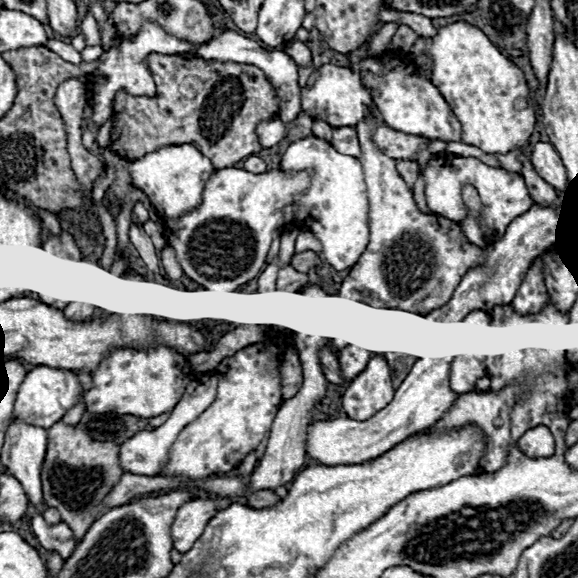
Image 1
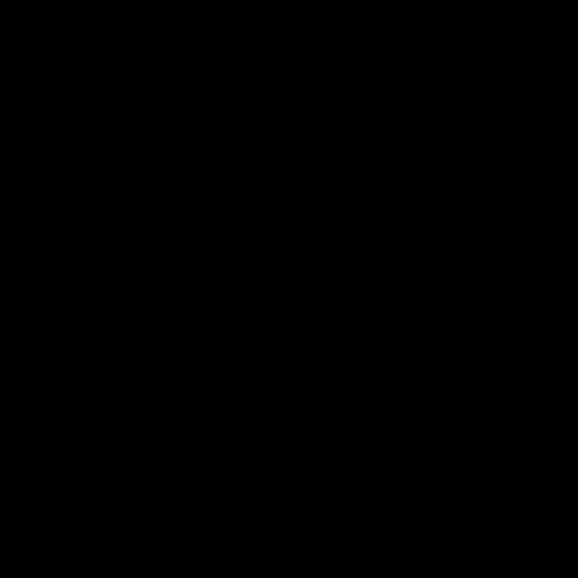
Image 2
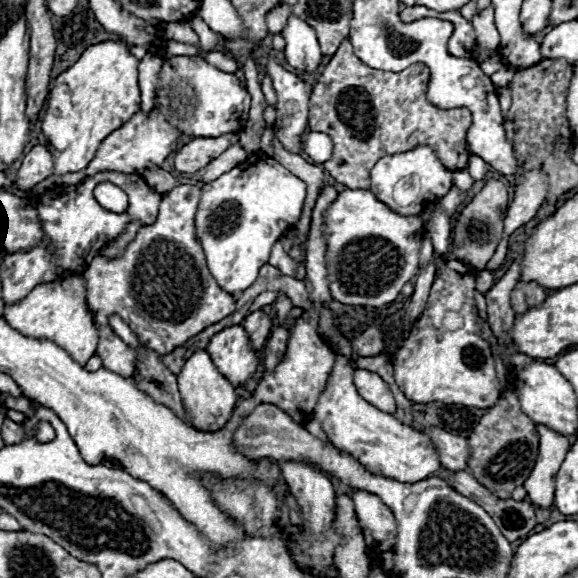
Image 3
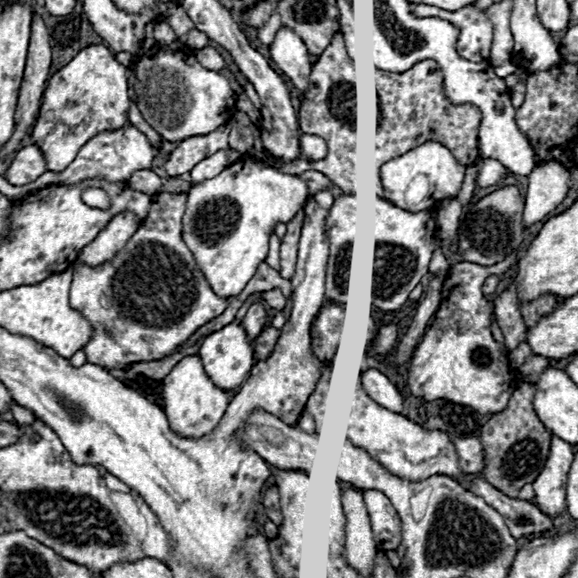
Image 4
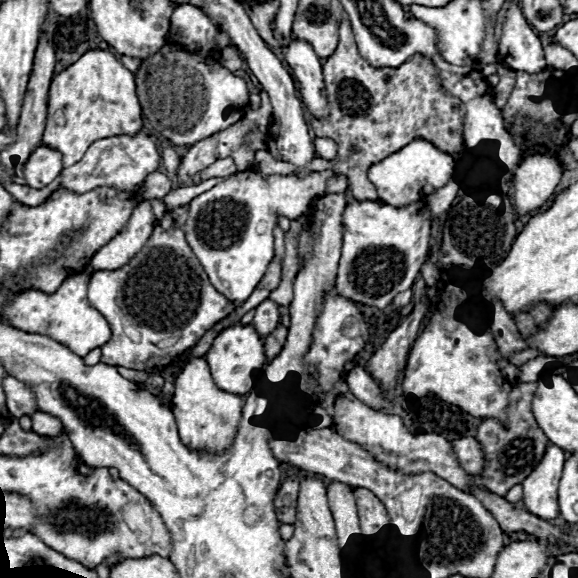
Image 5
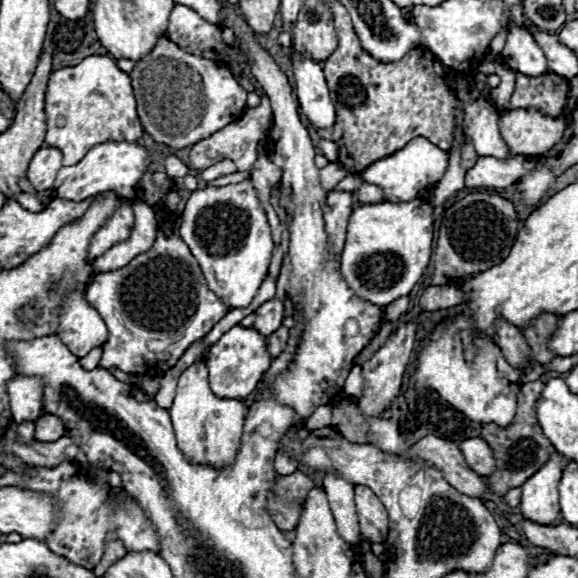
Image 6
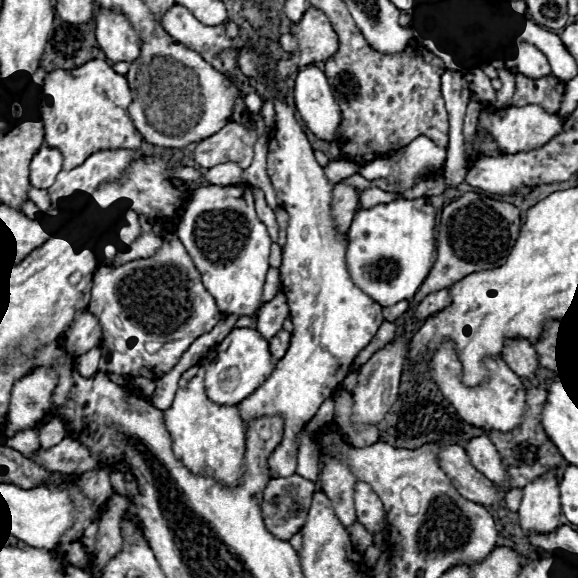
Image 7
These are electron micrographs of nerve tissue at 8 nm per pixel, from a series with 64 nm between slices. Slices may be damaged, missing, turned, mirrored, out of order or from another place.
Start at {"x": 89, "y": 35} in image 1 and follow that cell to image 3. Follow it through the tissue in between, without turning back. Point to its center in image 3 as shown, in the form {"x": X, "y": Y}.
{"x": 488, "y": 38}

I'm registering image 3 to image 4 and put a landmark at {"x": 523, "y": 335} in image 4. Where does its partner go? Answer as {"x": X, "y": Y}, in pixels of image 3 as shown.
{"x": 515, "y": 335}

